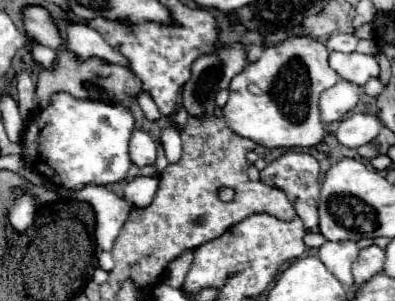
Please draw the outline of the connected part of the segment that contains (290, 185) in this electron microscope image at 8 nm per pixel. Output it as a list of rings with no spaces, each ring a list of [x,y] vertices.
[[[289,151],[275,161],[271,161],[263,171],[261,171],[261,181],[269,187],[281,189],[287,199],[293,203],[297,215],[305,223],[307,229],[317,231],[317,197],[319,197],[319,163],[311,153],[305,151]]]

